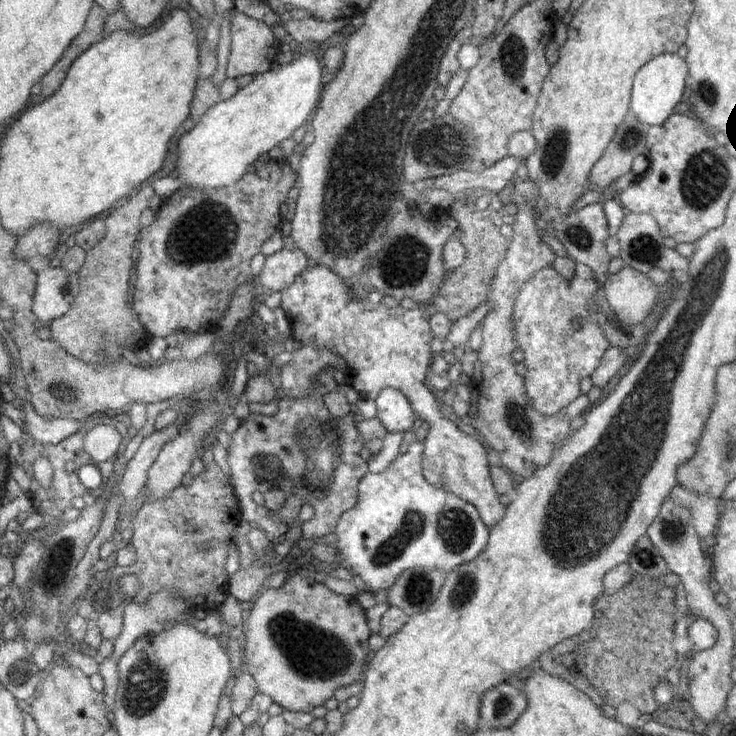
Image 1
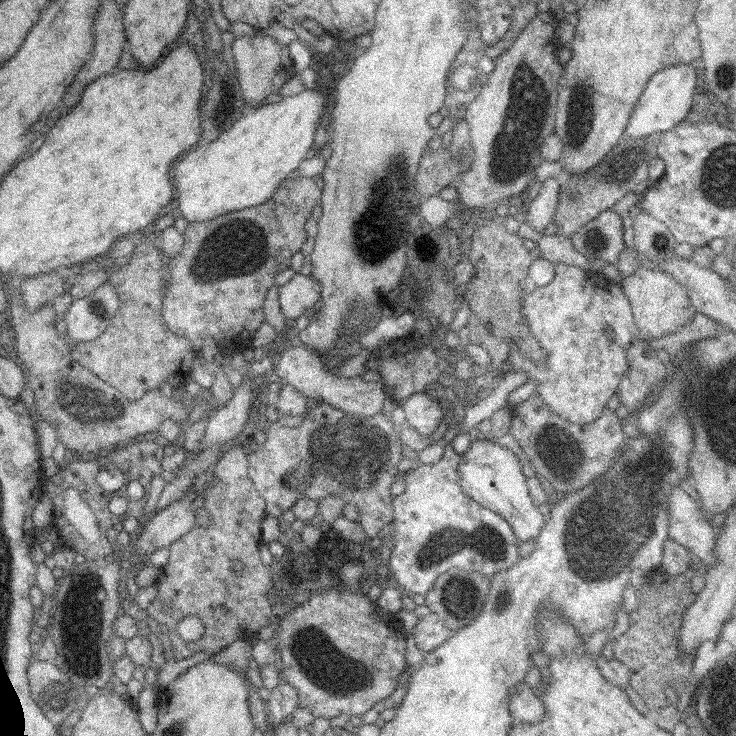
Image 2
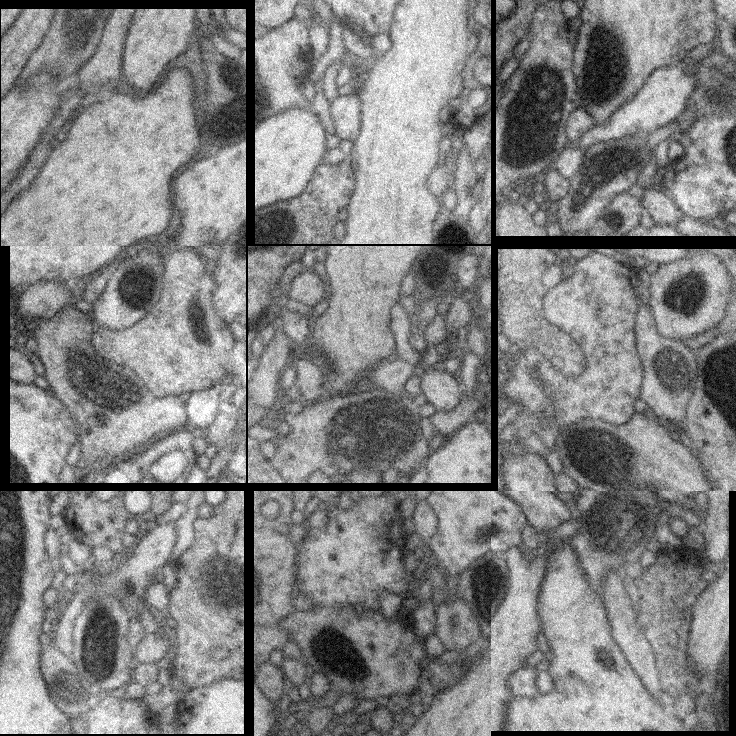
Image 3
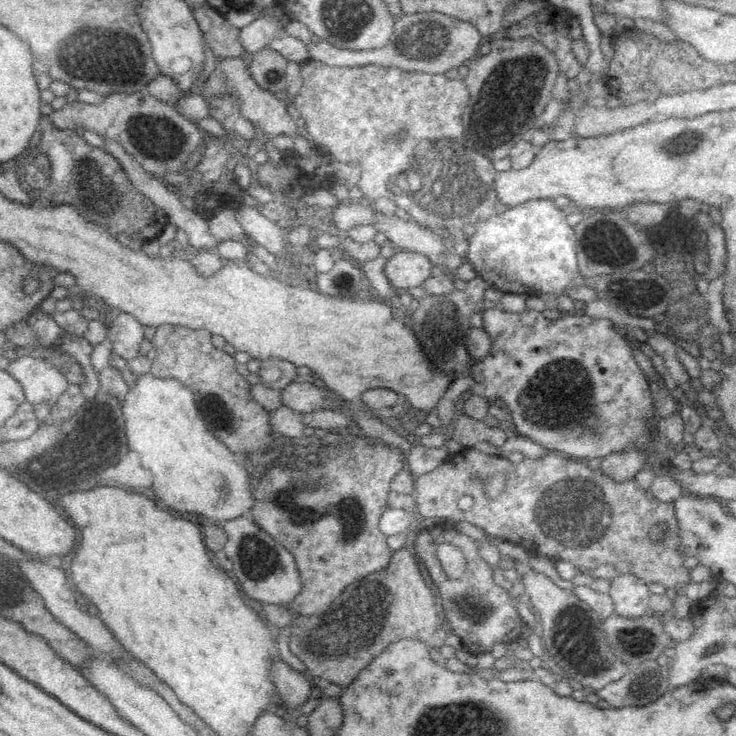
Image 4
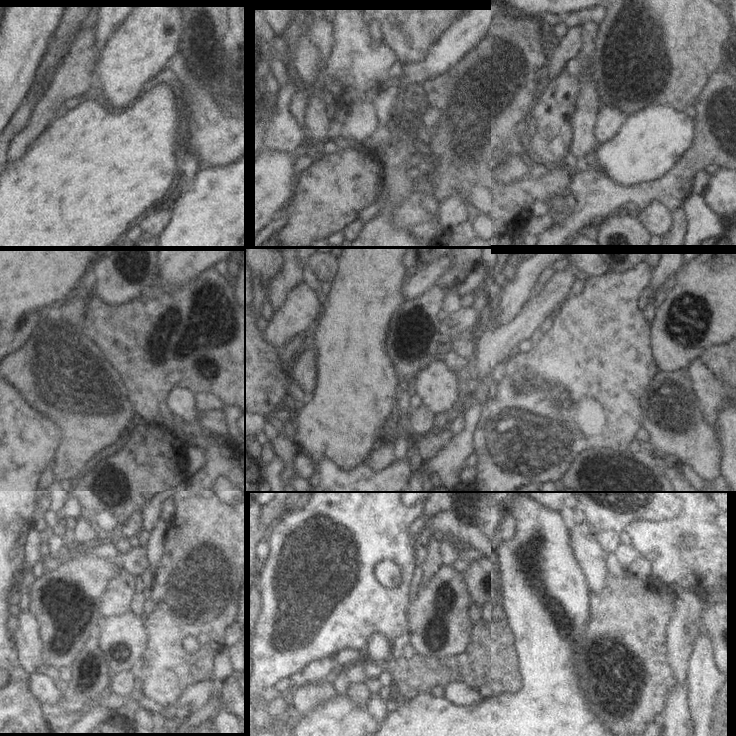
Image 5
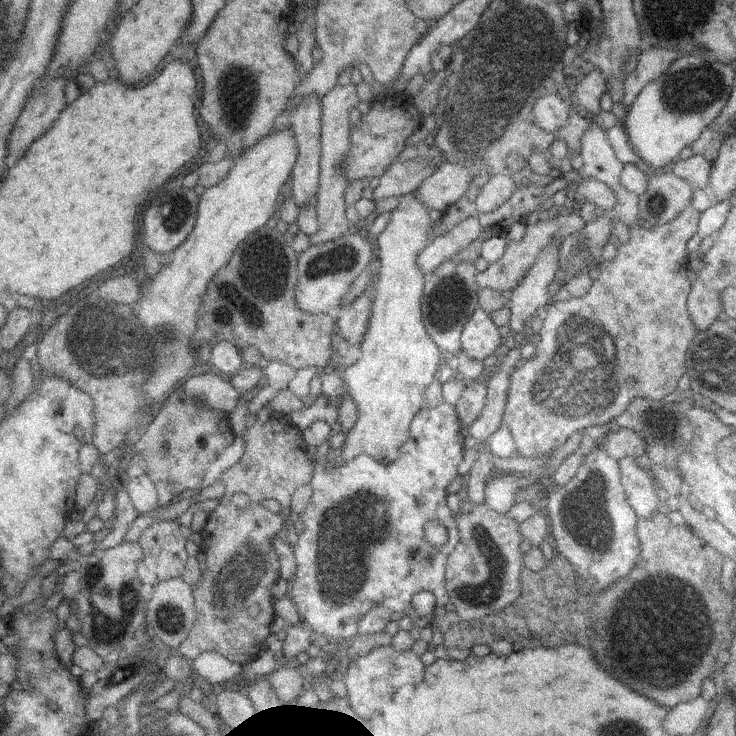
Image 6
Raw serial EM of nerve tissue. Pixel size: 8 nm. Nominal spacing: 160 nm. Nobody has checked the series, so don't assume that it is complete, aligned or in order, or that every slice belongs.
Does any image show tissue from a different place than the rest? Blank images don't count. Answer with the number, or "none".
none

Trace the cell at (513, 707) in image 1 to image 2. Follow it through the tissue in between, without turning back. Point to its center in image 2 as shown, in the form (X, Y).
(526, 705)

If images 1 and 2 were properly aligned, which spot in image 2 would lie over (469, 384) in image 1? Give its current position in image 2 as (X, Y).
(493, 392)

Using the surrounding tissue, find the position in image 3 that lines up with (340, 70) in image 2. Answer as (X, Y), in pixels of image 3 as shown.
(356, 63)

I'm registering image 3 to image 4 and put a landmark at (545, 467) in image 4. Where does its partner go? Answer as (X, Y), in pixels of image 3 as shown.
(272, 554)

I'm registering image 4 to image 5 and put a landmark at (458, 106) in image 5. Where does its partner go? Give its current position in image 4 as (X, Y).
(115, 231)

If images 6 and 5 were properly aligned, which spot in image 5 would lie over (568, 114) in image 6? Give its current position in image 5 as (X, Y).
(534, 157)

